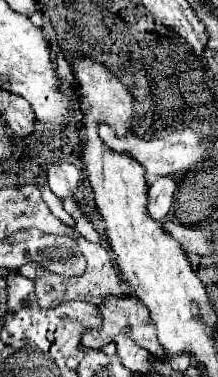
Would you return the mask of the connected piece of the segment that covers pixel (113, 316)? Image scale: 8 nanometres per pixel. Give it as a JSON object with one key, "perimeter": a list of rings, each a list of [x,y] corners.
{"perimeter":[[[135,295],[117,299],[117,301],[105,299],[99,305],[99,309],[101,309],[105,321],[99,331],[85,331],[85,335],[83,335],[85,347],[99,349],[109,344],[115,335],[119,334],[121,329],[126,326],[133,329],[131,337],[141,347],[145,347],[153,357],[165,357],[161,343],[157,343],[153,323],[149,323],[149,311],[145,311],[145,305],[139,299],[135,299]]]}

